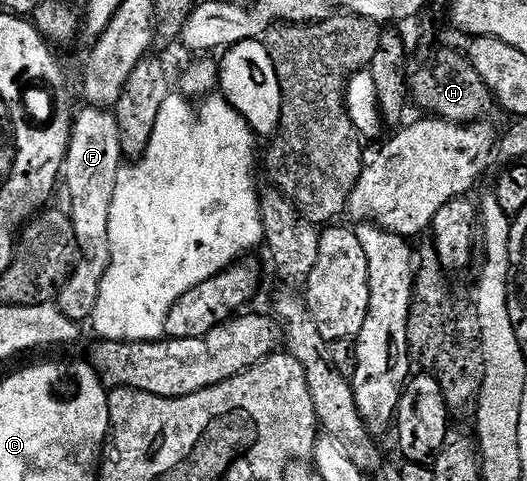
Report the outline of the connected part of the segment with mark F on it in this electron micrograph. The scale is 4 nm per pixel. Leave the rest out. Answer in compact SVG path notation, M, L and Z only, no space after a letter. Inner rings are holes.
M87 105L86 110L79 109L74 116L74 126L70 130L70 143L66 153L66 163L62 165L61 177L66 182L66 190L70 193L68 213L74 222L79 242L78 262L70 273L70 278L62 286L56 297L56 305L69 320L79 324L93 319L96 300L100 300L100 284L104 280L104 272L110 263L110 241L108 240L108 216L112 212L112 196L116 192L116 176L124 165L122 153L122 137L118 121L109 109Z

